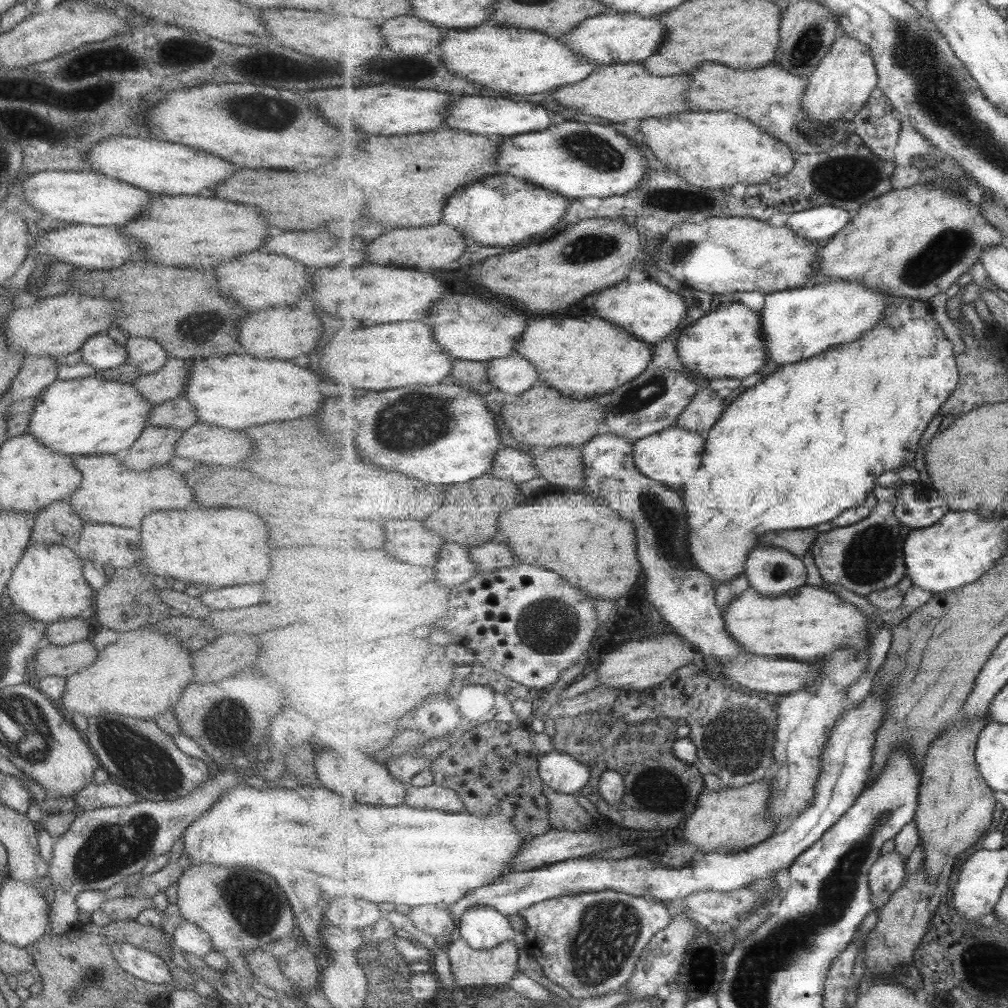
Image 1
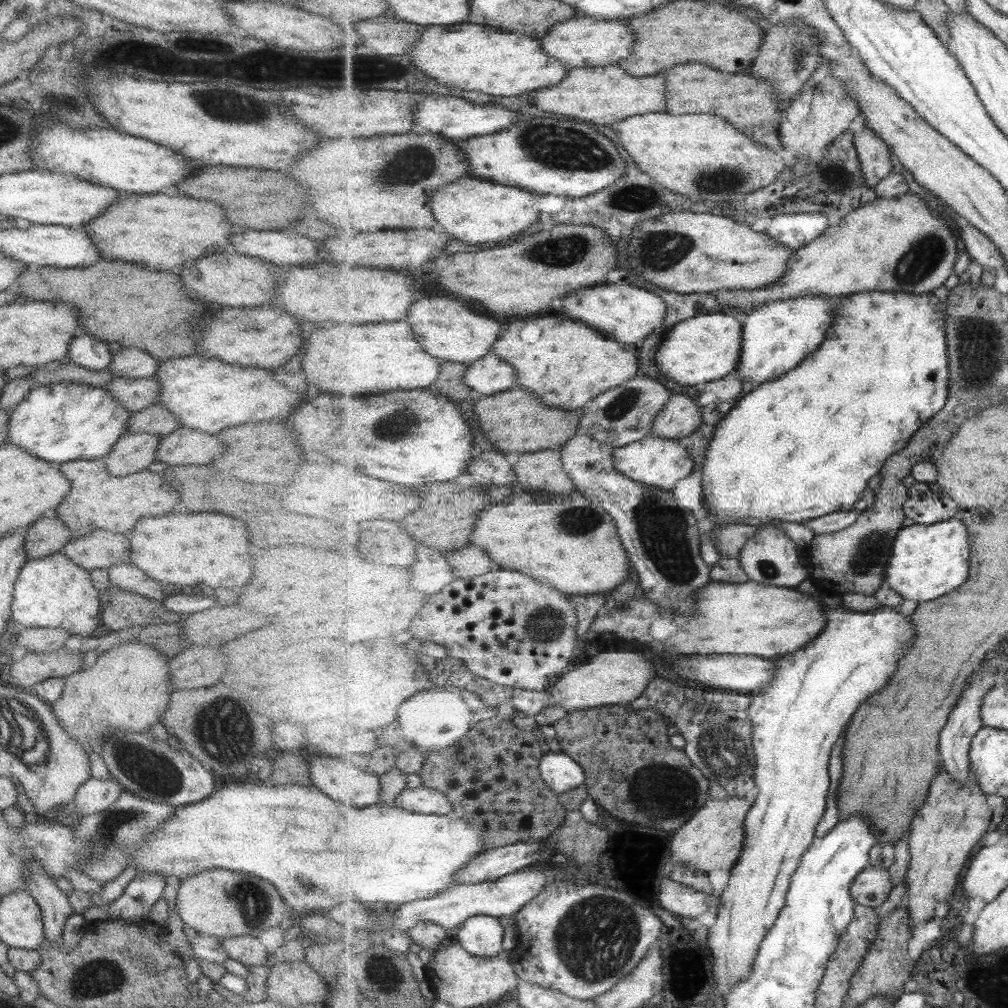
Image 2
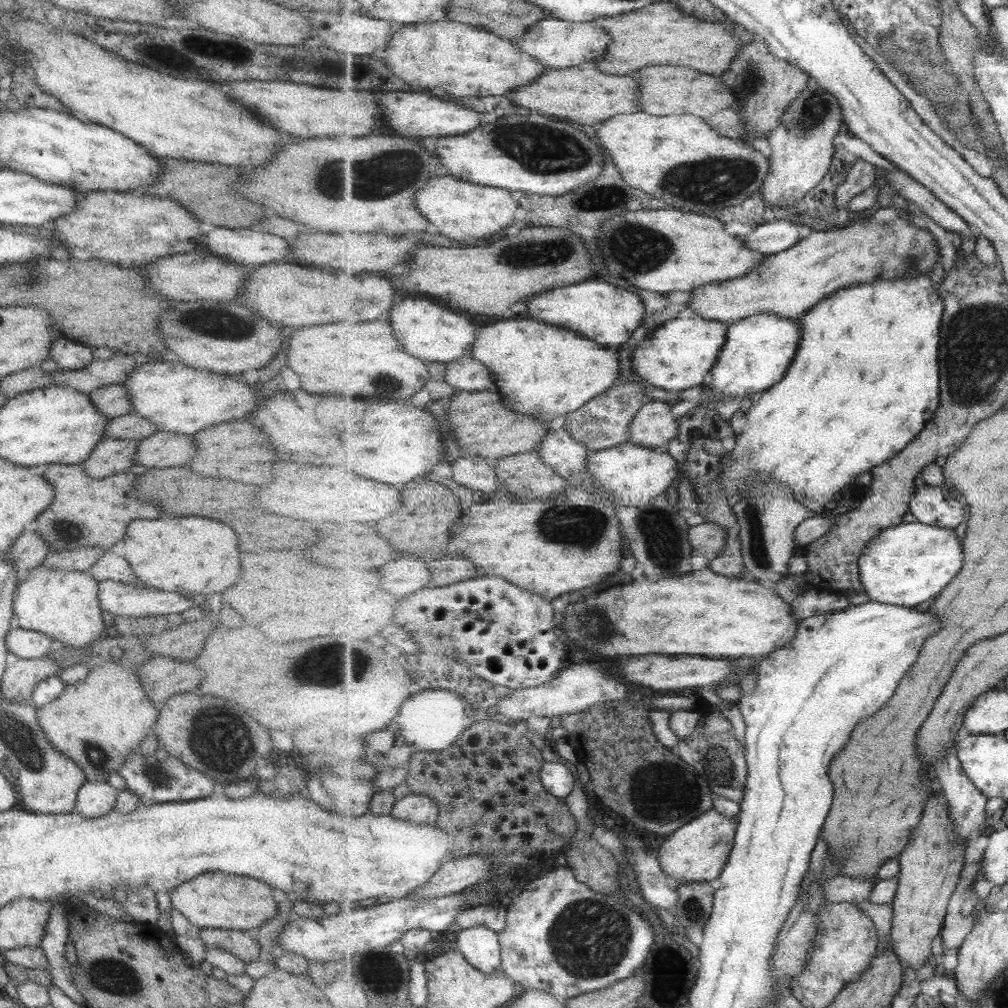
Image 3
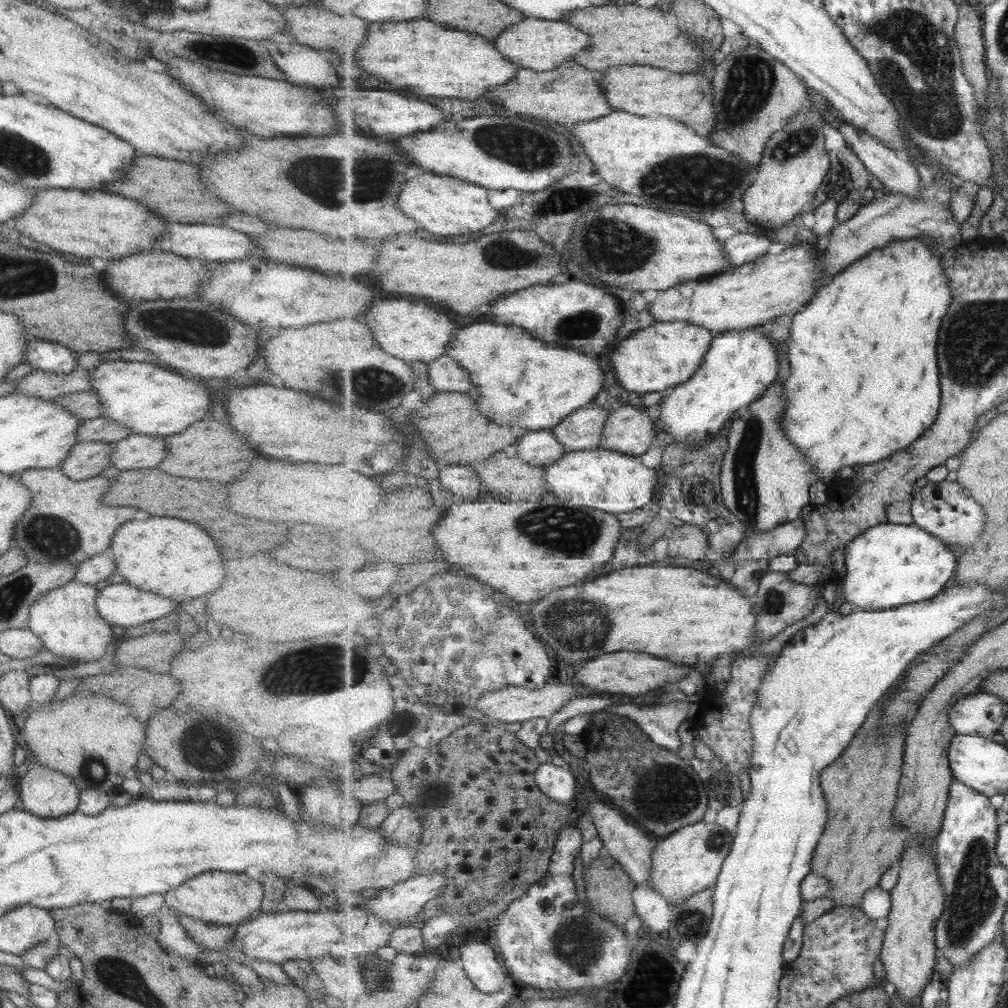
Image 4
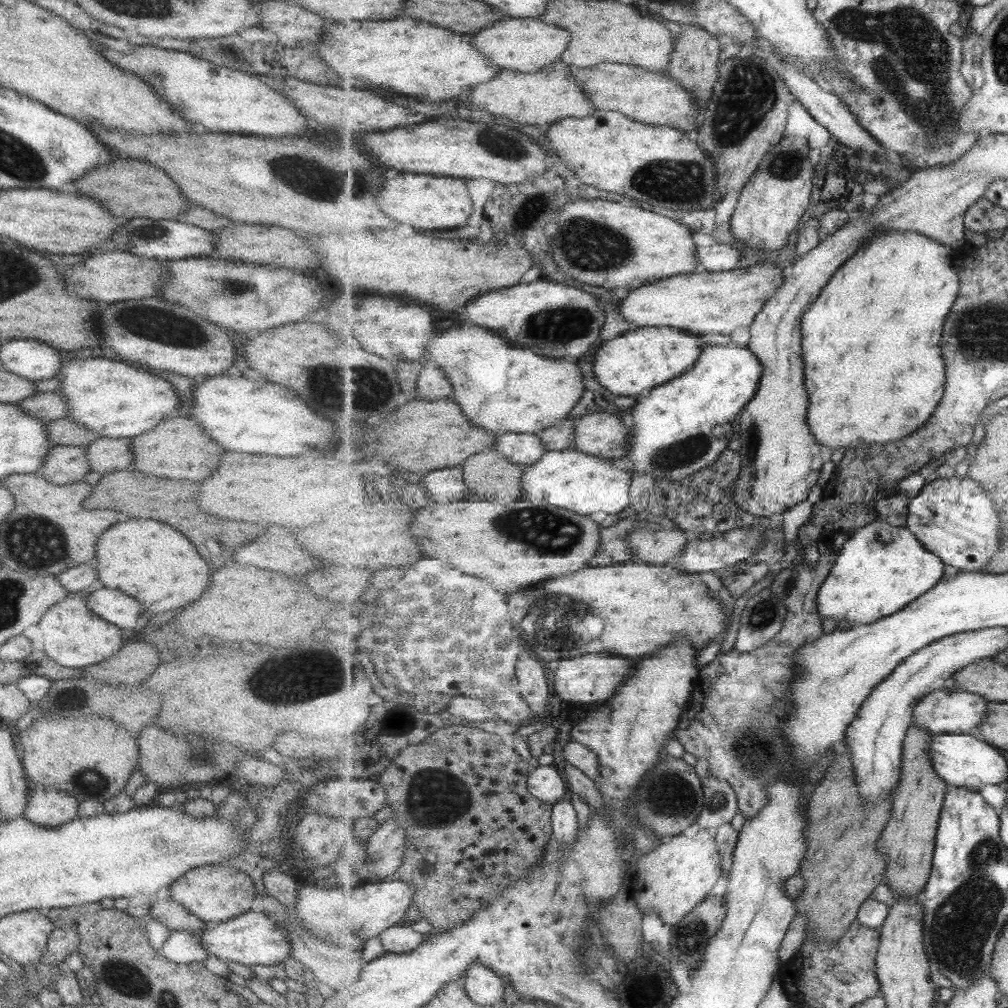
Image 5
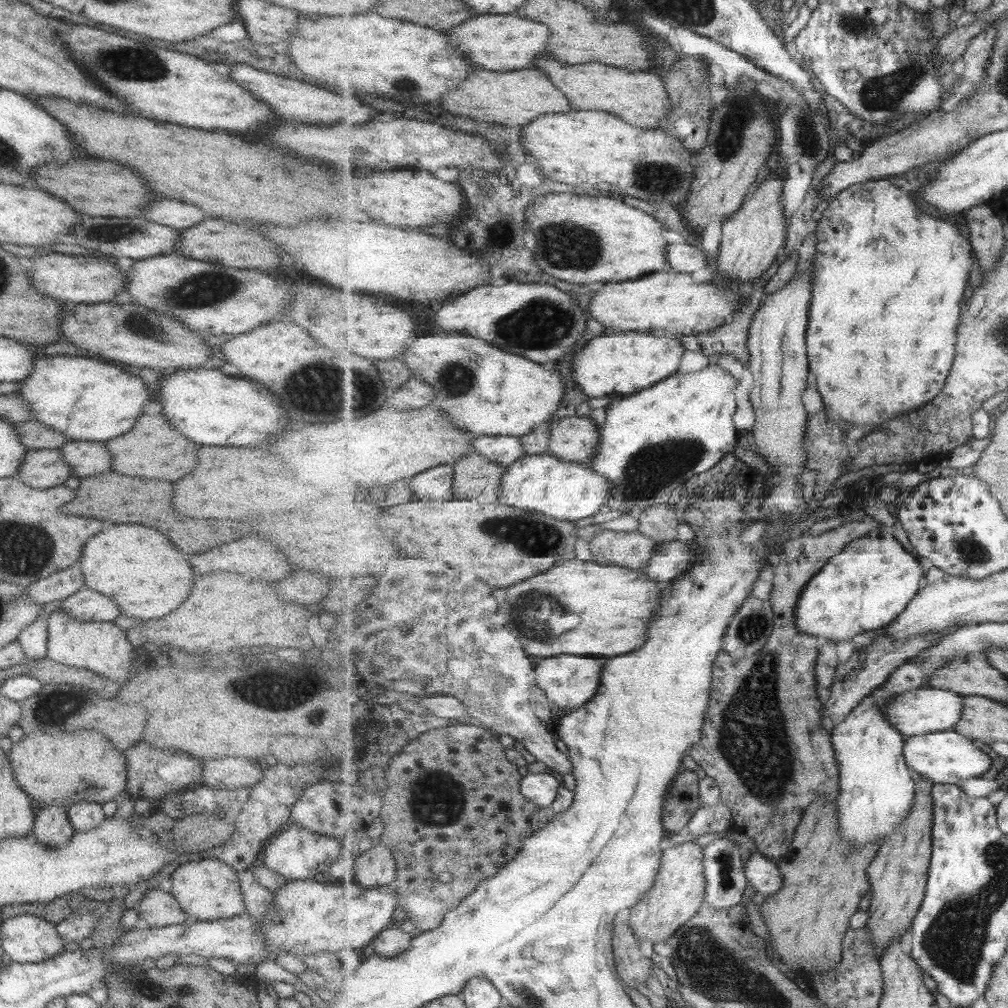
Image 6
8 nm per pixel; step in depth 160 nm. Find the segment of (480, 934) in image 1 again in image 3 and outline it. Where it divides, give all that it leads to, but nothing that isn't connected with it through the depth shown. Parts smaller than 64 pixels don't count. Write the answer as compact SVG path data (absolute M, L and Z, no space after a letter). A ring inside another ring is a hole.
M483 925L463 929L457 935L457 948L465 958L485 974L502 969L502 950L498 932Z

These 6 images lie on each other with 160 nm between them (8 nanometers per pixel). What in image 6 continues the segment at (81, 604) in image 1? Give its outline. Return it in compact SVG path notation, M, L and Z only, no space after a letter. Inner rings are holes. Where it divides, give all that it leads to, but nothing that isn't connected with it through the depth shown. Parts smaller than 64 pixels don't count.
M53 611L47 622L47 658L74 669L90 670L113 682L126 678L126 674L132 668L132 647L125 639L126 631L120 630L115 623L111 621L79 622L60 611Z

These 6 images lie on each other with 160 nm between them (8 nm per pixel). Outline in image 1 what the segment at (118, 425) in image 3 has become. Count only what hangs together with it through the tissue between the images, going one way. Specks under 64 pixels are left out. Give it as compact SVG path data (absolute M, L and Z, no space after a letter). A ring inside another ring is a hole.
M177 397L155 405L146 416L146 426L163 426L184 431L197 422L194 410L187 400Z

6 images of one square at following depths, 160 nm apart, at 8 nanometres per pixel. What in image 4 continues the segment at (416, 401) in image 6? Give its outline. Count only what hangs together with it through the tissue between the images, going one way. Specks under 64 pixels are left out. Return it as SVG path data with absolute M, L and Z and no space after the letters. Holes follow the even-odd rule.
M449 355L431 361L429 376L431 384L438 392L460 392L472 394L474 384L470 374Z

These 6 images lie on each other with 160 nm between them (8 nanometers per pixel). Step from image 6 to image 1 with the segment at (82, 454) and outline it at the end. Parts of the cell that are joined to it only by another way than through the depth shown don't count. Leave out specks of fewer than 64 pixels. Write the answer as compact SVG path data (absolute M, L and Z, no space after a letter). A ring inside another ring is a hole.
M196 422L182 431L172 456L200 464L243 464L252 453L252 442L240 431Z

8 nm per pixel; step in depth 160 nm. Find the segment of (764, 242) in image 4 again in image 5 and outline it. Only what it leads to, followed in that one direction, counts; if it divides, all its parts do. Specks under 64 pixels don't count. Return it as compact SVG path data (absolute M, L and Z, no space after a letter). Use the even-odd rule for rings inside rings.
M694 232L695 257L699 259L697 273L717 273L728 272L735 269L737 262L741 258L741 250L719 244L715 238Z

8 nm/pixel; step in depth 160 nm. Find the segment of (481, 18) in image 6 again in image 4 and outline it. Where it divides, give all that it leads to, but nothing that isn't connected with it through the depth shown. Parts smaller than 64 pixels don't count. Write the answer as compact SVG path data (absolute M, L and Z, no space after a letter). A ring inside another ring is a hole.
M525 18L502 32L493 44L519 67L539 72L550 71L565 64L586 48L590 35L569 22Z

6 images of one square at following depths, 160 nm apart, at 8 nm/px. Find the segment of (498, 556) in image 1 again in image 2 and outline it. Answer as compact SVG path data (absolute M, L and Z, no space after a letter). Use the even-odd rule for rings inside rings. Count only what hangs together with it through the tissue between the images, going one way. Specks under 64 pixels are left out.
M472 544L458 551L445 551L444 556L452 566L457 579L481 576L500 569L483 549Z

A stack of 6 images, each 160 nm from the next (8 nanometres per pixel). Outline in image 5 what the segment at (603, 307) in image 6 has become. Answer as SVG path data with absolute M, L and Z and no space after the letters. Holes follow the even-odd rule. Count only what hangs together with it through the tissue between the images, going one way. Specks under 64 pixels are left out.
M759 264L749 268L734 269L728 272L679 274L673 278L665 278L663 282L651 283L651 286L631 291L631 294L620 303L620 315L633 327L671 327L690 332L697 336L719 334L730 336L735 328L750 328L755 317L766 303L777 294L778 288L783 286L787 270L773 266L773 264Z

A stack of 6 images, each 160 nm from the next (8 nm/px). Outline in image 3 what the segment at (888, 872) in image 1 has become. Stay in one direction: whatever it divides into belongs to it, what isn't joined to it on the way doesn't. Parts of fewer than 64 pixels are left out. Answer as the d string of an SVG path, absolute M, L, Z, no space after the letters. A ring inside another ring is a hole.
M835 876L823 882L824 899L827 903L846 903L868 900L878 879L853 879Z

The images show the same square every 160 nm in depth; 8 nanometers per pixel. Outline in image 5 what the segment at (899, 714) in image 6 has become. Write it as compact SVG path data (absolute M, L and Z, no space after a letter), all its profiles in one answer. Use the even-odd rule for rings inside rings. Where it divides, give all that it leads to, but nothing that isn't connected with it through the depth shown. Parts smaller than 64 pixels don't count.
M947 687L928 694L918 702L914 708L912 726L928 728L928 731L933 735L971 734L971 731L979 731L981 724L986 719L987 705L989 705L989 701L983 695Z

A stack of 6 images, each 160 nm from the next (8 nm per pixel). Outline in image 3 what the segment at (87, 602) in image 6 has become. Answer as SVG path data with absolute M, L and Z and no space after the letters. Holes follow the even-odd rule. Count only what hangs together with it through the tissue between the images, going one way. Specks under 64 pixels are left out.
M107 579L98 582L98 601L100 609L111 612L113 616L134 618L163 618L167 614L180 614L183 610L196 606L192 599L185 599L173 592Z

